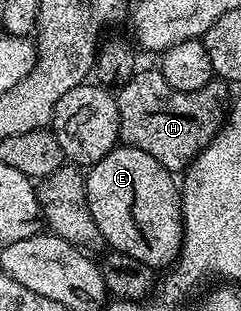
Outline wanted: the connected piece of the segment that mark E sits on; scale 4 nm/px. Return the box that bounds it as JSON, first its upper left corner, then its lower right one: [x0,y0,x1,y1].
[85,144,185,268]

